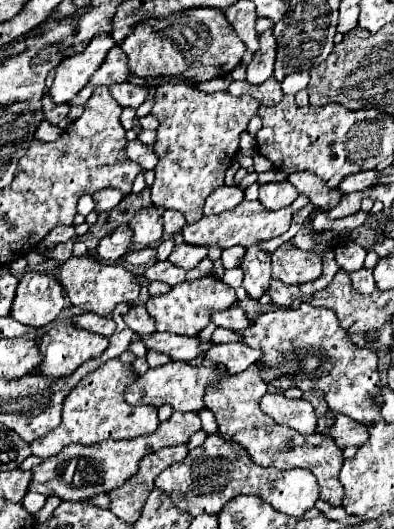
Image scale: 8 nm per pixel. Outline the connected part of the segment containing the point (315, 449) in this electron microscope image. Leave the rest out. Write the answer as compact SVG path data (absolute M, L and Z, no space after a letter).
M258 362L240 374L230 374L224 364L218 364L216 372L218 372L220 380L216 384L208 384L204 402L206 402L206 408L210 408L214 412L220 434L238 442L240 446L244 446L248 450L248 454L252 456L252 460L260 466L274 466L280 470L290 470L296 466L308 468L318 478L320 500L332 504L332 506L342 506L344 490L338 480L338 472L344 464L344 458L342 458L342 450L334 444L334 440L330 440L330 436L318 434L318 432L314 432L310 436L302 436L302 434L294 432L292 428L278 424L276 420L272 420L270 416L266 416L260 410L258 402L264 396L264 388L268 388L268 384L260 376L262 366Z

